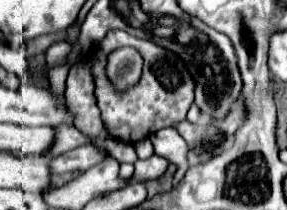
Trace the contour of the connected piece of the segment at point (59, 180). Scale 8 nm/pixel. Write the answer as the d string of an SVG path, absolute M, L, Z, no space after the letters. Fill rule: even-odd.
M80 146L70 152L64 152L50 160L50 170L52 170L52 185L62 186L73 180L79 172L88 170L90 166L106 160L94 146Z

